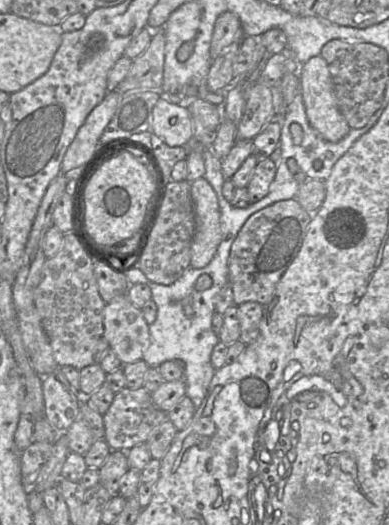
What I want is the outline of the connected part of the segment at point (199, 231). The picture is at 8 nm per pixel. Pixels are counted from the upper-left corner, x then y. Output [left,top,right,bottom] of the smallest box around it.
[190,178,221,268]

